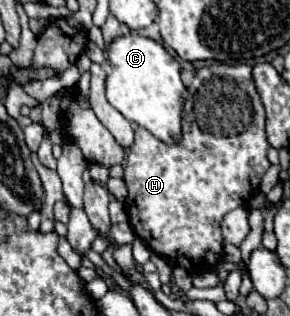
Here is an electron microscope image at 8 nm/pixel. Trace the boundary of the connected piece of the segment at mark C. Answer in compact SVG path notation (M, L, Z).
M139 34L117 36L109 46L107 58L111 62L111 72L107 74L105 90L111 106L127 120L147 128L155 138L169 144L179 140L179 114L185 94L185 86L179 78L179 62L159 42Z

